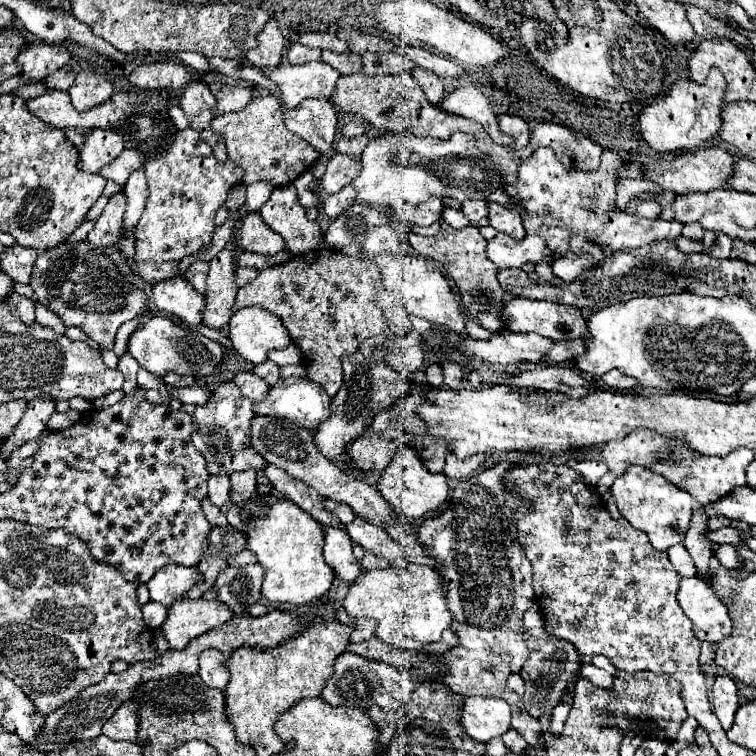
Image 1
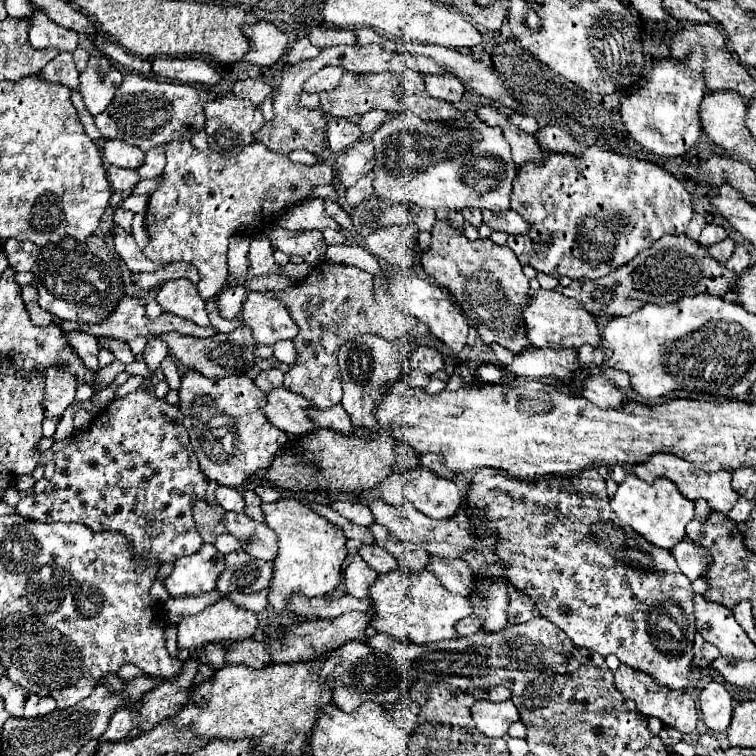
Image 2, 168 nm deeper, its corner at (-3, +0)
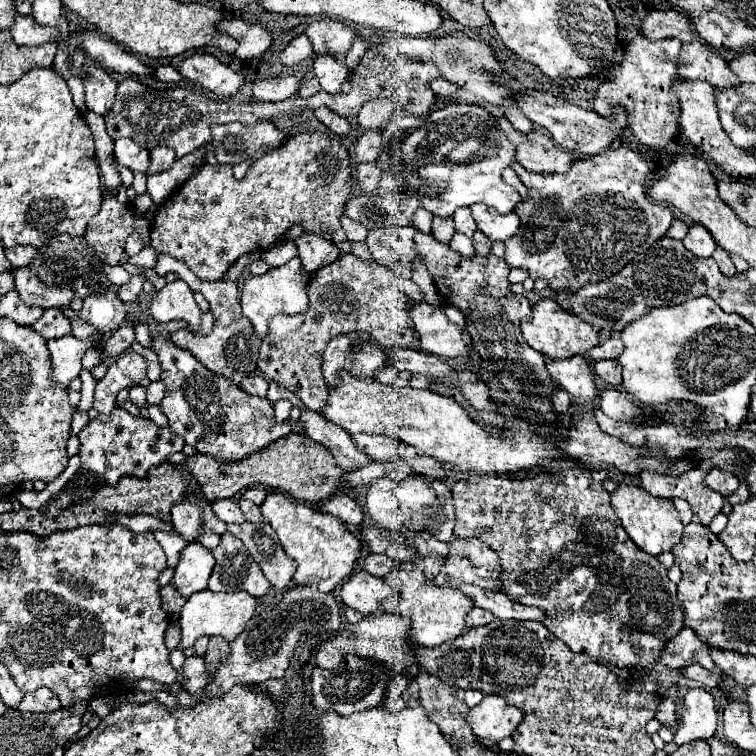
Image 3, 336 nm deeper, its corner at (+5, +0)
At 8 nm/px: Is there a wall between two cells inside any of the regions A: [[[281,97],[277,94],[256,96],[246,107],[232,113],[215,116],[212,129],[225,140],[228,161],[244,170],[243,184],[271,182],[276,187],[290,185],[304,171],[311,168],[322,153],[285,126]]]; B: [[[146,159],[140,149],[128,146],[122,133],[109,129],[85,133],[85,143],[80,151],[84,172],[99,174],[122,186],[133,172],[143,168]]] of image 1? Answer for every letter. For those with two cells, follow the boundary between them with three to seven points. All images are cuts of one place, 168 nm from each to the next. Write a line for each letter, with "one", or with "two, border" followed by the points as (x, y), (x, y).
A: one
B: two, border (128, 146), (112, 160), (98, 173)

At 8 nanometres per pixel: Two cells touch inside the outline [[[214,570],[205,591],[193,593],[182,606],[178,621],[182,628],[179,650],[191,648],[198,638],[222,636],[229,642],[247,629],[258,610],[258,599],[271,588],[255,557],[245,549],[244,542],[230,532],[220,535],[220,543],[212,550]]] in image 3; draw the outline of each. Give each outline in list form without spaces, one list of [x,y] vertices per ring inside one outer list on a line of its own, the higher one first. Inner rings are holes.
[[[224,532],[220,535],[220,543],[212,553],[215,564],[207,586],[209,591],[241,590],[257,599],[269,592],[271,585],[262,568],[238,537],[230,532]]]
[[[208,588],[205,591],[193,593],[182,606],[178,621],[182,628],[182,639],[179,642],[179,650],[191,648],[198,638],[208,636],[222,636],[229,642],[236,639],[240,633],[247,629],[250,620],[258,610],[258,599],[253,595],[238,590],[234,592],[212,592]]]

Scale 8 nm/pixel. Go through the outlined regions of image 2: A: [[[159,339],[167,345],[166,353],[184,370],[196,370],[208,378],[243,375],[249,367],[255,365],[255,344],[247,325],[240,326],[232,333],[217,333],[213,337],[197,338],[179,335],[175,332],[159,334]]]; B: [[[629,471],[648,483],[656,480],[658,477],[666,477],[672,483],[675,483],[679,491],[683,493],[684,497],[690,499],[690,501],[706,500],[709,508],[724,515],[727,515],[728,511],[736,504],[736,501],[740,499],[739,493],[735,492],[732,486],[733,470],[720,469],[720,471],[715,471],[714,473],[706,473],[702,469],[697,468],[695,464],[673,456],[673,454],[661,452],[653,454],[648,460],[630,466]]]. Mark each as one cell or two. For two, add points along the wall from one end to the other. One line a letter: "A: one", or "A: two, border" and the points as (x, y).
A: one
B: one

